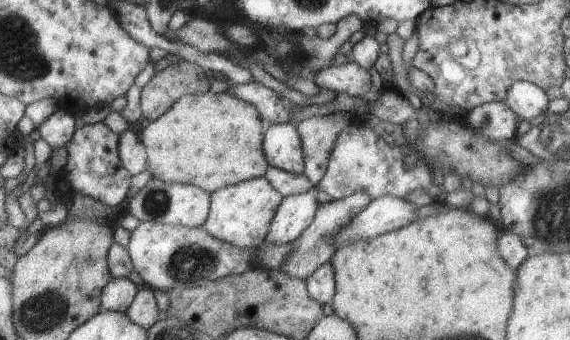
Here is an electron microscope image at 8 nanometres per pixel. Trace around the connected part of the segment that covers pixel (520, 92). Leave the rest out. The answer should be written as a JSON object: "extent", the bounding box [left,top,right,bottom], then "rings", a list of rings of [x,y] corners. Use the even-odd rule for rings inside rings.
{"extent":[505,82,548,120],"rings":[[[515,82],[509,86],[505,105],[515,112],[519,120],[530,120],[546,114],[548,97],[544,90],[529,82]]]}

